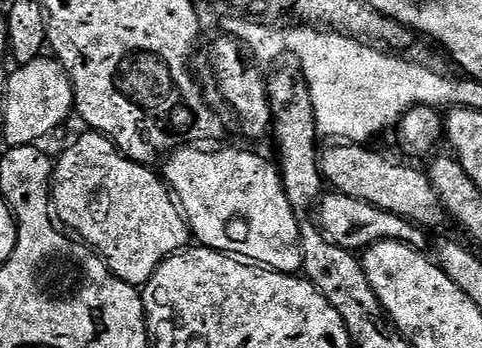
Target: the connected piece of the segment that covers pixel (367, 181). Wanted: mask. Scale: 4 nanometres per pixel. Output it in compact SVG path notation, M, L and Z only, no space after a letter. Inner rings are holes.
M333 144L330 146L333 147L321 154L321 177L336 193L358 198L375 208L383 208L387 212L391 212L400 218L406 218L413 225L422 228L441 226L447 222L445 207L441 205L439 196L424 169L416 170L413 166L404 166L401 162L392 162L387 155L380 154L377 150L369 150L373 148L365 144Z

